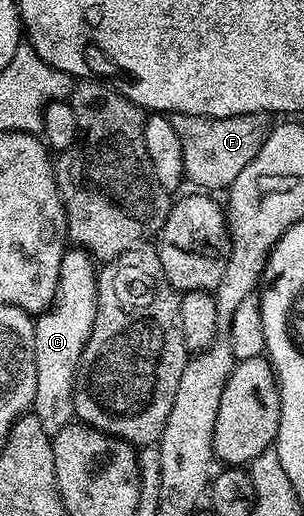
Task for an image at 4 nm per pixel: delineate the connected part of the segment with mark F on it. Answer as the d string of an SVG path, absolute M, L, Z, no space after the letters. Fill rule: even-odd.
M263 113L263 114L240 114L239 116L227 116L226 118L204 118L203 116L191 116L190 114L171 114L169 115L169 119L171 120L171 124L175 124L175 132L179 135L179 141L181 146L183 147L183 168L185 169L185 177L191 183L194 182L194 187L200 188L202 191L205 192L217 192L213 190L221 190L224 191L228 186L232 184L235 180L235 176L239 176L239 172L243 172L243 168L247 168L247 164L251 164L251 160L255 160L255 152L259 152L259 148L263 148L263 140L267 140L267 136L269 135L271 129L271 118L270 115Z

